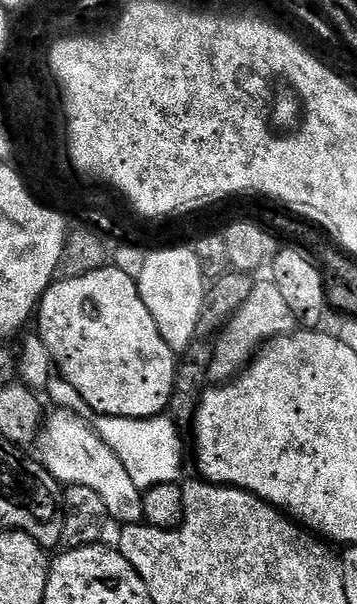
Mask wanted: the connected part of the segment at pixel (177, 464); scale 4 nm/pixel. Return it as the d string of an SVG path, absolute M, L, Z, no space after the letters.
M160 414L144 420L107 418L102 423L103 441L111 445L117 458L121 458L125 470L129 470L133 482L139 489L173 484L180 479L178 476L183 472L183 440L179 437L180 425L170 415Z

